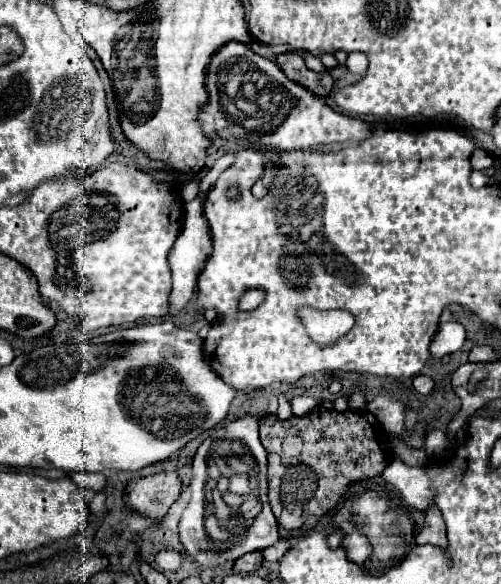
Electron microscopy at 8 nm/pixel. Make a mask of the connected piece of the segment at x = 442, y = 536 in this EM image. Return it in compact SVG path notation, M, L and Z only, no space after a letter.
M434 503L428 507L428 511L424 513L424 527L416 537L418 545L438 545L438 547L446 547L448 539L446 539L446 525L442 519L442 513L438 511L438 507L434 507Z

